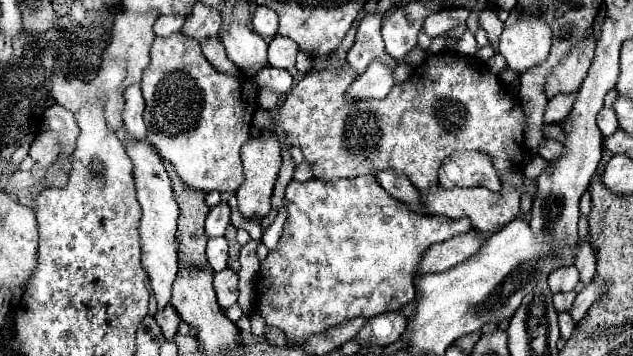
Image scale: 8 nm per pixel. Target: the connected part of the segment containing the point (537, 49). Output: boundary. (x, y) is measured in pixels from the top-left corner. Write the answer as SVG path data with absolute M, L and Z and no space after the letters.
M520 16L512 26L504 28L498 52L506 58L508 68L526 72L542 64L550 52L550 26L538 16Z

